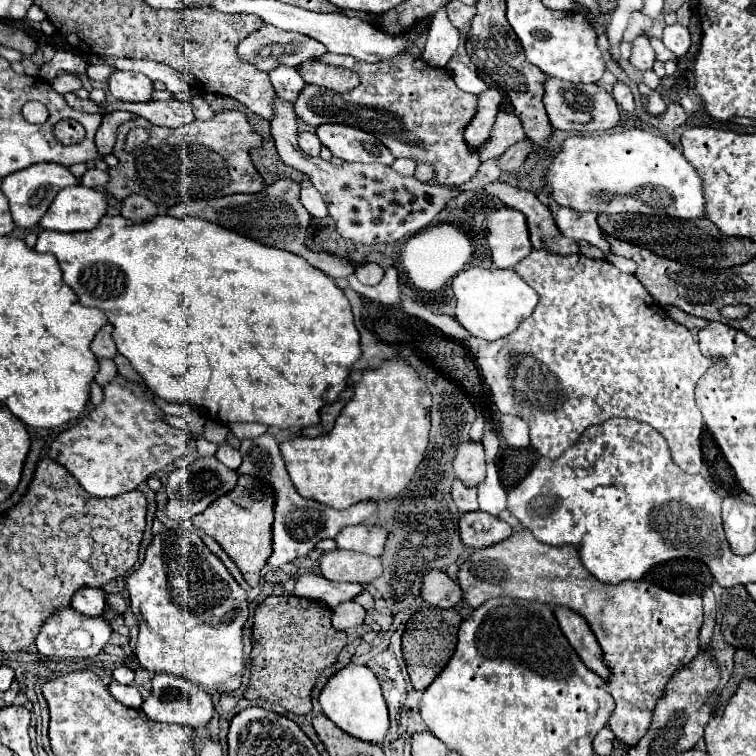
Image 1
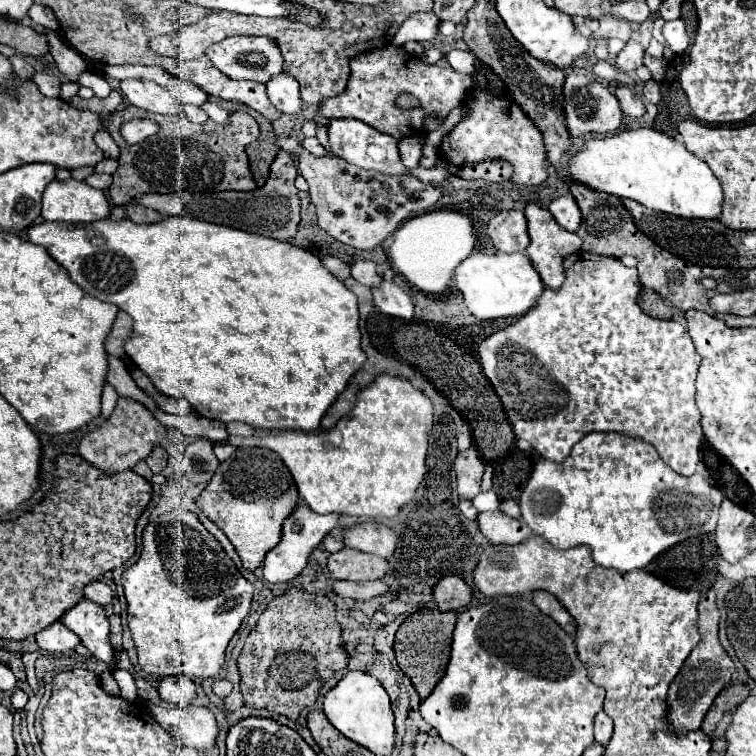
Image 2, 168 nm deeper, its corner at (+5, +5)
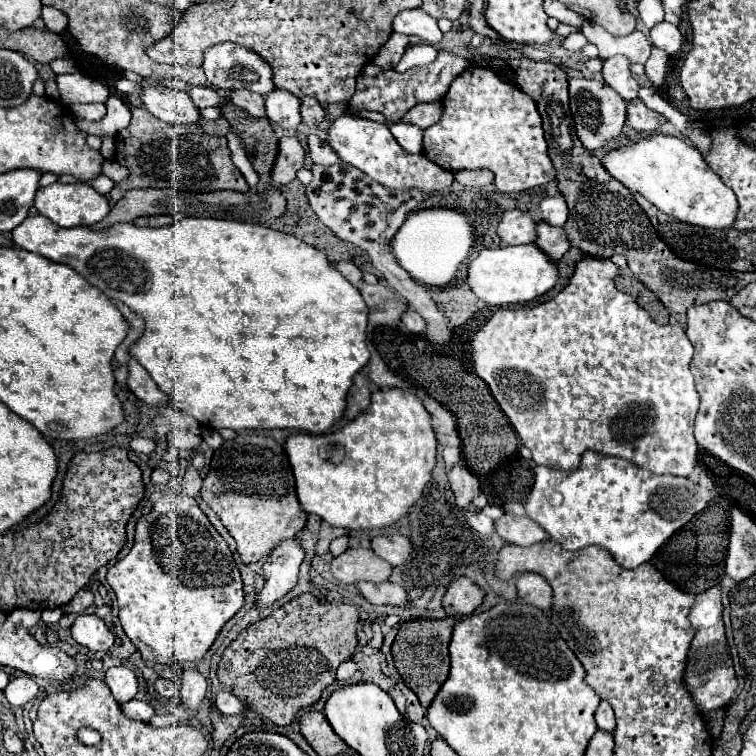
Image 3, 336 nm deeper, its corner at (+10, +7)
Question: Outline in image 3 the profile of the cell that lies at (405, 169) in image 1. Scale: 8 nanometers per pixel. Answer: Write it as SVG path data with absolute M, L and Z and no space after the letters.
M396 122L390 124L390 132L406 152L422 152L422 128L406 122Z

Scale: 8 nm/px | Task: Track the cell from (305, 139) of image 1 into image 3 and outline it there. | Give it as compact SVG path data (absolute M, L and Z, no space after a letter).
M308 136L308 150L310 150L310 158L314 164L320 164L320 166L332 166L332 164L338 164L340 158L338 154L328 146L328 142L320 140L318 136Z

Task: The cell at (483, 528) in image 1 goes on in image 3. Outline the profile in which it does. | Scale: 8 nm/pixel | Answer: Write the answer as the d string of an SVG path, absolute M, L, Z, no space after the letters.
M504 514L500 520L496 520L496 532L506 542L516 544L516 546L532 546L550 538L546 530L538 526L532 518L512 516L512 514Z

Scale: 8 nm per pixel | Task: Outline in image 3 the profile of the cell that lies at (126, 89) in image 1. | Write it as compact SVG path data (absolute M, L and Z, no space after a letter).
M146 86L142 90L142 104L150 114L168 124L196 124L200 122L200 112L192 98L184 90Z

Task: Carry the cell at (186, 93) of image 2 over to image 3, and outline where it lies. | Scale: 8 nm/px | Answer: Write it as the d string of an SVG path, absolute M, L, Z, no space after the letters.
M192 86L188 90L188 94L194 100L194 104L196 104L198 110L204 110L206 106L220 106L220 104L226 102L224 96L220 96L216 90L206 88L206 86Z

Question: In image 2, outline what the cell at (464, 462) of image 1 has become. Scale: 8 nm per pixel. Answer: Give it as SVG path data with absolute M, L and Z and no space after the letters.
M475 446L457 454L453 470L455 470L455 476L457 476L459 496L473 498L475 494L479 494L483 466L485 466L485 462L483 462L481 454L475 450Z

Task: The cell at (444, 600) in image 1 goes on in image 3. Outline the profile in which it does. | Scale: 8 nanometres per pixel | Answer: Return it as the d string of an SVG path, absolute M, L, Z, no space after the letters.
M454 578L444 594L444 610L448 616L470 616L484 602L484 590L470 578Z

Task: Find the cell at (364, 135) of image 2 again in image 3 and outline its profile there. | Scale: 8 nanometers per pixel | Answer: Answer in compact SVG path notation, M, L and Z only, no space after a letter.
M344 114L328 130L328 144L334 148L334 152L346 164L362 170L374 182L378 182L386 188L398 188L398 190L418 188L424 194L428 194L428 192L446 190L454 182L454 174L450 170L438 168L438 164L428 160L424 154L404 152L404 148L394 140L388 126L380 124L380 122L358 118L352 114Z

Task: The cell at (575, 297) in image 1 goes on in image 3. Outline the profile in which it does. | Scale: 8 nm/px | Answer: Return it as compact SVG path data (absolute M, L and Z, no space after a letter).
M588 256L580 260L568 286L550 302L534 308L500 308L494 312L472 336L466 358L488 384L522 444L532 450L536 464L576 470L582 454L592 450L624 458L658 476L690 476L698 458L698 454L690 452L698 450L692 428L700 404L690 372L694 348L678 324L658 326L630 294L620 292L614 284L618 274L618 266L606 258Z

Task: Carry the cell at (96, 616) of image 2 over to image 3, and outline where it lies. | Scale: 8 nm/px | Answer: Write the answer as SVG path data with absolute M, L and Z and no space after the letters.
M80 614L72 624L72 638L92 652L106 652L114 644L112 632L94 614Z

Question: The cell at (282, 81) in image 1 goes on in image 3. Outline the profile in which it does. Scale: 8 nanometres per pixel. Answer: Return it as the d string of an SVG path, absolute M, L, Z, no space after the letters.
M272 90L266 96L266 118L280 128L296 128L300 120L300 100L286 90Z

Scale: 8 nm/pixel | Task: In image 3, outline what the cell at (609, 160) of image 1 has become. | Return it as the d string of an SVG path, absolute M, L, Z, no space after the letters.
M652 132L634 144L610 150L602 164L626 188L640 192L656 208L680 222L712 230L734 226L738 214L736 194L712 172L702 154L682 138Z

